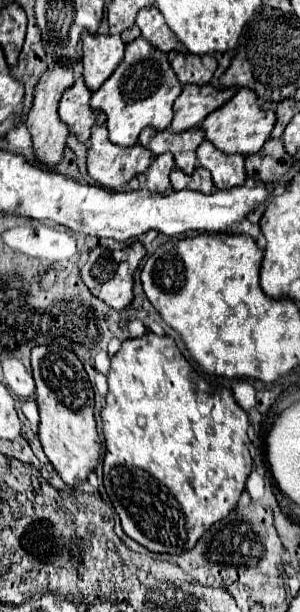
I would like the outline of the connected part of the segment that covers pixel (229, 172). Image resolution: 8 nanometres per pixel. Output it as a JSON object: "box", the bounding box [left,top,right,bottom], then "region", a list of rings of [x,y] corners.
{"box":[197,140,245,190],"region":[[[205,140],[197,148],[197,160],[213,174],[213,182],[219,190],[243,186],[245,182],[245,158],[243,156],[227,156],[217,150],[209,140]]]}

